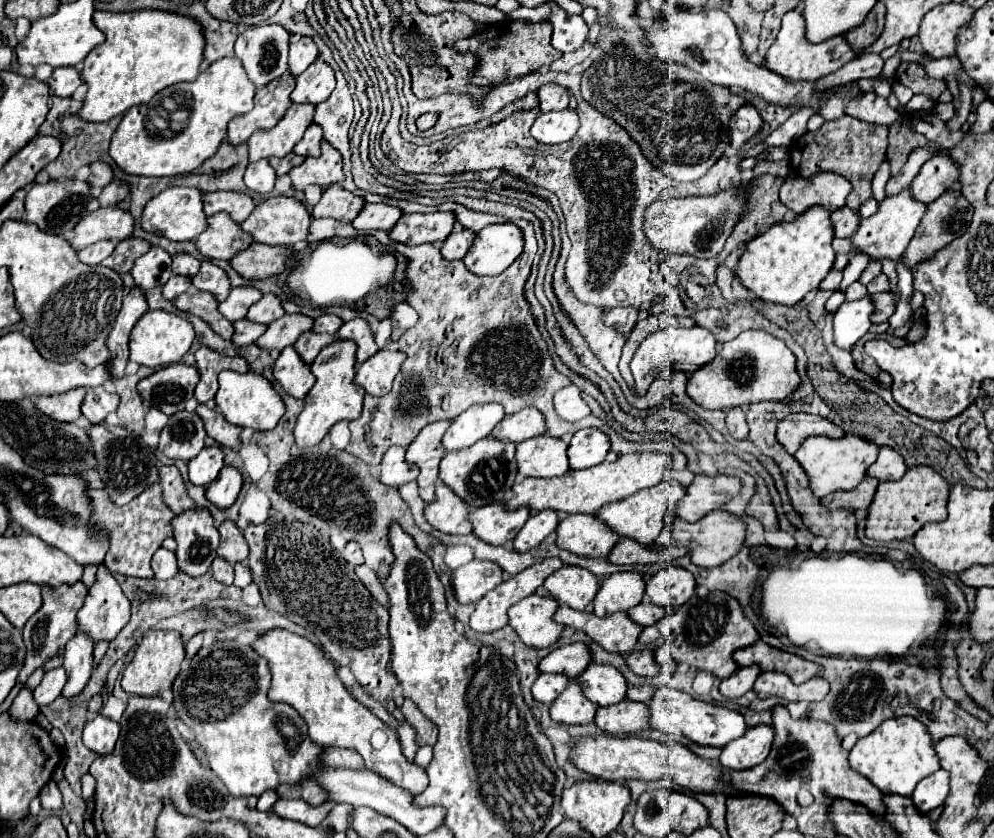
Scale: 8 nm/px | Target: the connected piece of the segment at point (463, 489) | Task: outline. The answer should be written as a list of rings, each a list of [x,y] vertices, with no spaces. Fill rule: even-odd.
[[[485,437],[471,447],[451,451],[443,457],[439,467],[439,477],[471,507],[481,507],[497,501],[507,501],[511,487],[517,477],[517,463],[515,463],[515,443],[501,441],[495,437]]]

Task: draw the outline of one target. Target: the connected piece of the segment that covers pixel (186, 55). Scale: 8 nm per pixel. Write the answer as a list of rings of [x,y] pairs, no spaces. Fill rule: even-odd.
[[[95,11],[93,21],[107,39],[85,57],[85,67],[81,65],[81,77],[89,85],[79,111],[81,119],[93,123],[109,121],[133,105],[151,101],[155,93],[173,83],[199,77],[205,35],[203,25],[195,17],[175,11],[127,11],[127,15]]]

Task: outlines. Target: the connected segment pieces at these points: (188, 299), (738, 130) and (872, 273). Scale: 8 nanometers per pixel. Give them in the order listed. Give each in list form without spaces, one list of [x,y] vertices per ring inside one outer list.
[[[199,291],[195,295],[181,295],[175,299],[175,305],[181,311],[189,311],[197,317],[201,317],[205,323],[209,323],[213,327],[215,333],[219,333],[223,339],[231,339],[233,335],[233,325],[221,315],[219,311],[219,303],[215,303],[215,299],[211,299],[211,295],[207,295],[205,291]]]
[[[747,103],[747,107],[741,107],[739,113],[735,113],[735,117],[731,119],[731,137],[729,137],[731,147],[739,149],[759,129],[761,129],[761,115],[753,105]]]
[[[869,261],[869,265],[867,265],[867,269],[861,273],[861,277],[859,277],[859,281],[863,283],[863,285],[867,285],[871,279],[875,279],[877,275],[881,273],[881,261]]]

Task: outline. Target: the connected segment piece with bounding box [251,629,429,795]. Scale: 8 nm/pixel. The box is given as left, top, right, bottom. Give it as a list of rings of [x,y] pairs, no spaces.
[[[271,629],[259,635],[251,647],[263,655],[263,659],[267,659],[273,675],[269,699],[289,703],[309,725],[309,737],[317,745],[357,749],[369,771],[375,771],[413,795],[419,795],[427,789],[427,771],[403,755],[399,737],[387,723],[383,723],[365,705],[349,695],[347,687],[335,673],[333,661],[325,657],[321,647],[287,629]]]

